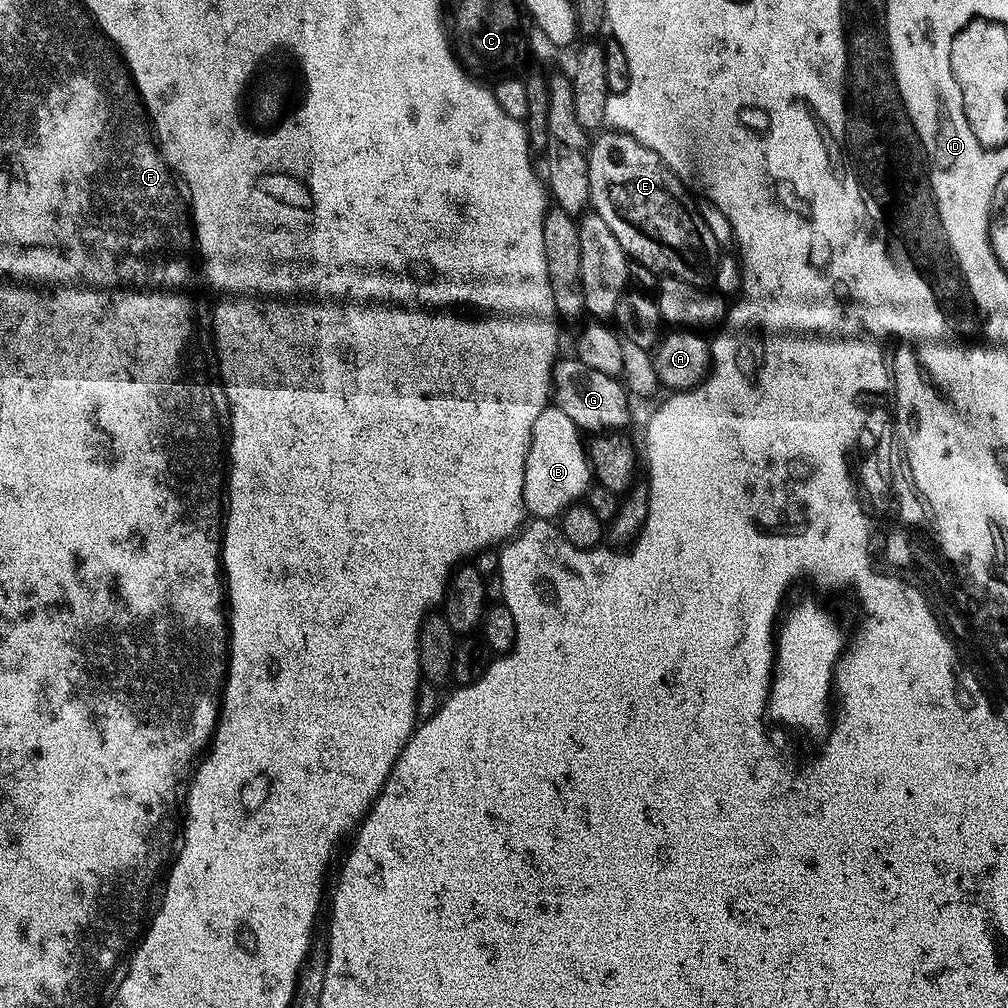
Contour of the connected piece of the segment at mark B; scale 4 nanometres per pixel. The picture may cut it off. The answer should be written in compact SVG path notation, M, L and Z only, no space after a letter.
M549 406L534 418L529 432L528 453L524 455L522 498L524 510L529 517L552 520L564 509L577 503L593 483L592 466L588 462L585 441L574 422L555 406Z

